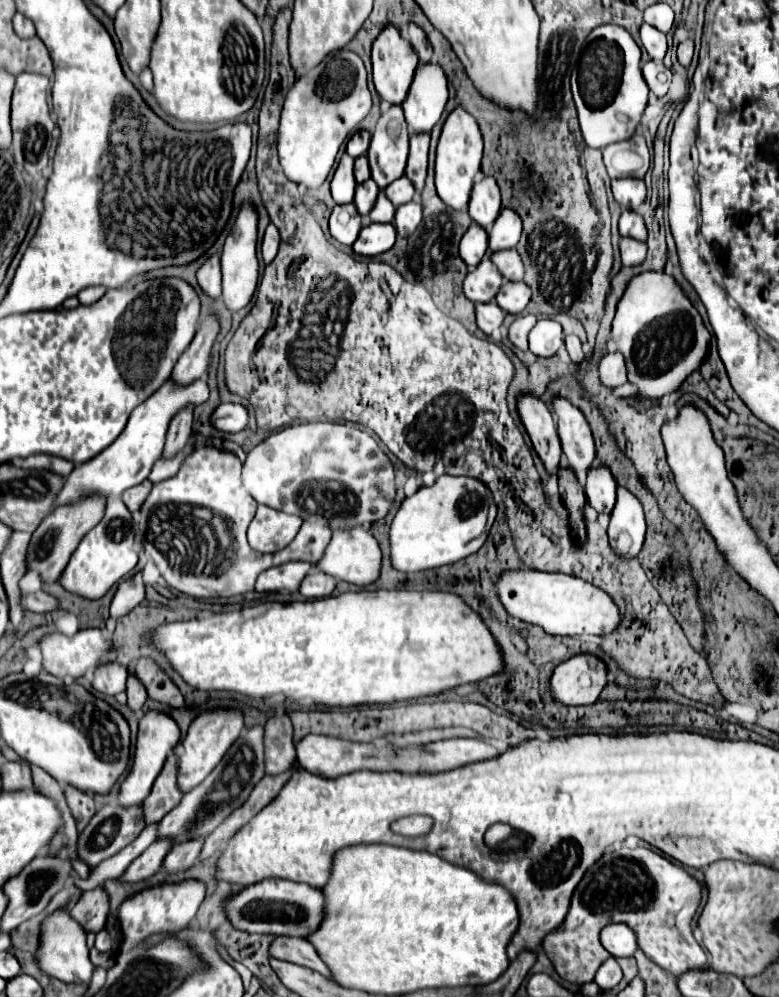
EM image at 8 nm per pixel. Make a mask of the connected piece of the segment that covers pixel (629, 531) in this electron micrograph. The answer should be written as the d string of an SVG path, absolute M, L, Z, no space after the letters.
M617 486L617 502L609 522L609 542L623 558L639 554L645 536L643 506L625 486Z

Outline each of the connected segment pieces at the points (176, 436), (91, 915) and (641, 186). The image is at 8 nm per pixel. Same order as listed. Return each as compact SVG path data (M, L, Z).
M193 406L183 408L183 412L179 412L167 432L167 442L165 442L165 450L163 456L165 458L173 458L177 452L183 450L183 446L187 444L189 436L191 436L191 422L193 422Z
M97 886L95 890L83 892L79 902L73 906L71 916L87 930L87 932L99 932L105 928L105 918L109 912L109 894L103 886Z
M619 178L611 182L613 196L623 208L635 210L645 200L645 182L635 178Z

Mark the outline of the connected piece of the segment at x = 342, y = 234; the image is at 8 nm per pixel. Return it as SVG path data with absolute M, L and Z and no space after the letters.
M337 204L331 212L329 228L335 240L339 240L345 246L351 246L361 230L361 214L357 212L355 204Z

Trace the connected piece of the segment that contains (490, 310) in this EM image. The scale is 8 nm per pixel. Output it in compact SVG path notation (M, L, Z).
M495 302L475 304L475 314L477 314L477 326L485 334L493 334L503 322L503 310Z

